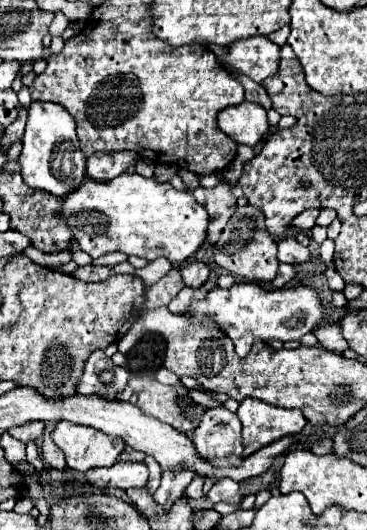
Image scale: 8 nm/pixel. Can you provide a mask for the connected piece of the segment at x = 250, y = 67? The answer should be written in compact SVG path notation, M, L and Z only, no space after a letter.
M266 36L232 42L228 48L230 54L222 62L226 68L238 70L258 84L276 74L276 66L280 62L280 46L270 42Z

